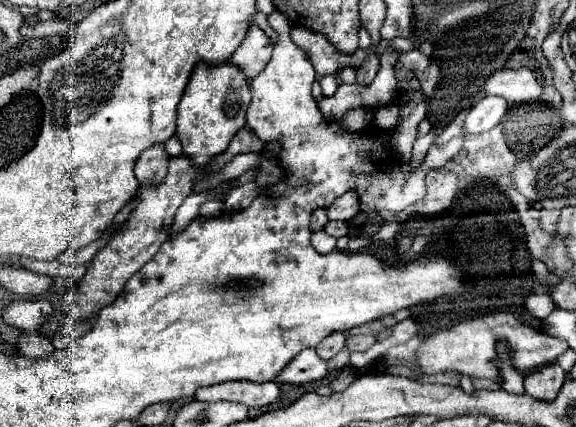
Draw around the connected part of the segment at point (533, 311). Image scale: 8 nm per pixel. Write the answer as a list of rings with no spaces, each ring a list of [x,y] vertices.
[[[531,294],[525,298],[525,310],[533,316],[533,318],[545,318],[553,312],[555,304],[549,300],[547,294]]]

